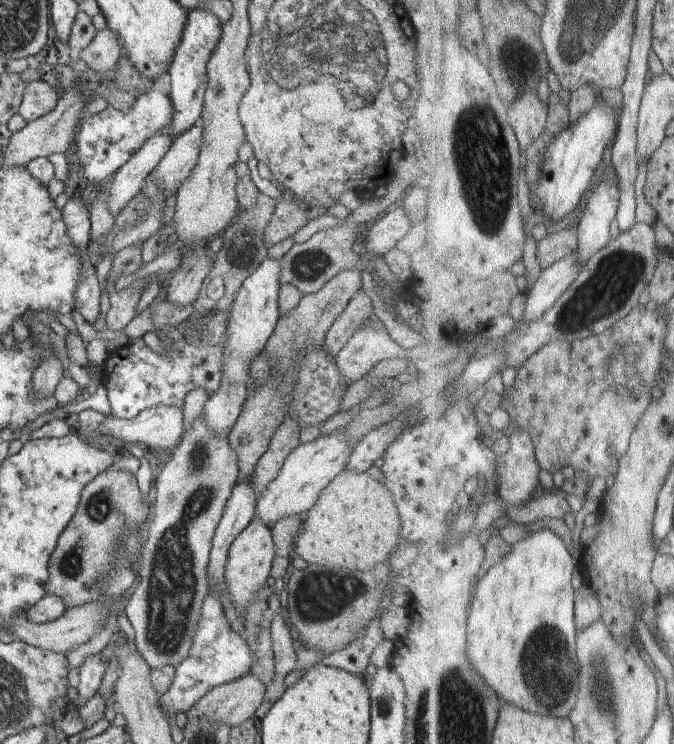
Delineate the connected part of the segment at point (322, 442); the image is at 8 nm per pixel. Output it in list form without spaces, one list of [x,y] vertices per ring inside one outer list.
[[[339,429],[328,436],[319,436],[313,442],[300,444],[284,460],[279,476],[268,482],[260,494],[255,506],[255,517],[272,527],[284,516],[306,513],[318,500],[318,496],[328,487],[344,470],[351,456],[352,444],[346,440],[346,429]]]

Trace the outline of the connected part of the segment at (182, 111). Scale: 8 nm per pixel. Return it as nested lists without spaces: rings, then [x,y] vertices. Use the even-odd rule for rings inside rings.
[[[198,8],[188,10],[186,24],[183,30],[181,43],[176,47],[172,62],[169,64],[171,84],[169,94],[175,113],[169,125],[169,134],[172,140],[176,135],[187,131],[197,124],[205,103],[205,92],[209,83],[207,64],[211,59],[218,41],[221,39],[223,24],[221,20],[209,10]]]

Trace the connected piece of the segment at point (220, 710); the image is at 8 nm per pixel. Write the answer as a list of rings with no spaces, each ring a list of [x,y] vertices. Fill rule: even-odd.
[[[251,672],[246,676],[215,686],[210,689],[188,712],[188,718],[200,715],[230,724],[232,727],[249,720],[264,700],[267,686]]]

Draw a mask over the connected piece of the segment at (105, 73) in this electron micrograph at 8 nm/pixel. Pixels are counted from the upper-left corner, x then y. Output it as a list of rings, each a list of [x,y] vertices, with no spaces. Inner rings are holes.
[[[106,26],[97,30],[94,40],[81,50],[79,58],[86,62],[86,66],[98,72],[103,83],[114,79],[116,63],[124,54],[124,48],[117,32]]]

